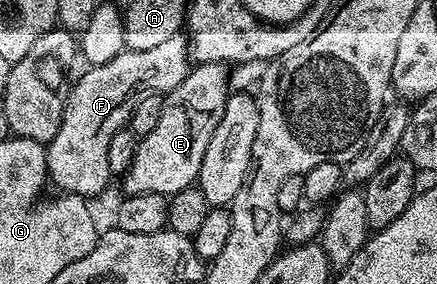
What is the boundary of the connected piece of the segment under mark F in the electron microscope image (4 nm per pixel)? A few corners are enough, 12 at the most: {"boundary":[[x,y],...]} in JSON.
{"boundary":[[175,35],[125,49],[69,86],[46,145],[51,186],[109,187],[110,141],[130,101],[165,96],[190,70]]}

